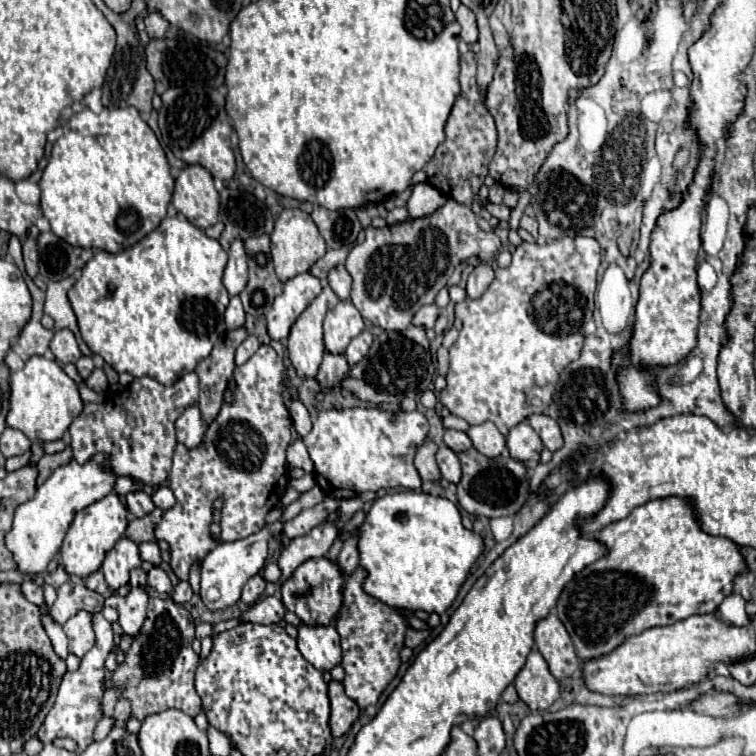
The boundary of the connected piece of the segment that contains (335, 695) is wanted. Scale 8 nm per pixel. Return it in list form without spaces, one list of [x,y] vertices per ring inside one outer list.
[[[336,680],[330,682],[328,686],[328,694],[330,694],[330,732],[334,738],[342,736],[358,718],[360,708],[354,700],[350,700],[344,692],[344,686]]]

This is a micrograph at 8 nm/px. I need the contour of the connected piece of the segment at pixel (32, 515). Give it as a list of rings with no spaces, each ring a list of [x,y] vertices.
[[[106,454],[92,456],[86,464],[78,464],[74,458],[56,468],[54,474],[36,490],[36,496],[18,506],[14,516],[14,526],[6,536],[6,546],[14,554],[18,562],[18,570],[24,574],[40,574],[46,570],[48,562],[60,550],[60,544],[74,520],[74,514],[88,508],[90,504],[102,500],[106,494],[114,492],[116,474],[114,470],[106,468]]]

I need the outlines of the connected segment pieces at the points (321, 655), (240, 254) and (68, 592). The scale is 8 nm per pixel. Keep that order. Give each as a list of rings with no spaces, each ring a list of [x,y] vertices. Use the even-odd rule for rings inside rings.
[[[306,626],[298,628],[298,650],[300,654],[320,672],[332,670],[342,660],[340,636],[330,626]]]
[[[234,240],[228,250],[228,264],[224,270],[224,286],[230,296],[240,294],[248,282],[248,262],[242,240]]]
[[[72,576],[68,582],[64,582],[58,588],[58,598],[50,608],[50,614],[56,622],[66,624],[68,618],[72,618],[78,610],[88,610],[88,612],[102,612],[102,602],[104,596],[98,592],[88,590],[82,584],[82,578]]]

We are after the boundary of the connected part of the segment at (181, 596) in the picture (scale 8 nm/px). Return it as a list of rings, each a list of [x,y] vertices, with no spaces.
[[[180,582],[180,584],[174,588],[172,600],[178,602],[178,604],[186,604],[190,598],[192,598],[192,588],[190,588],[190,584],[188,584],[188,582]]]

